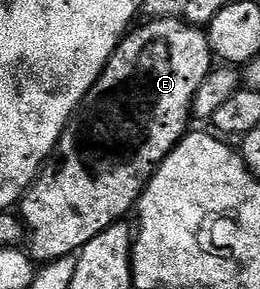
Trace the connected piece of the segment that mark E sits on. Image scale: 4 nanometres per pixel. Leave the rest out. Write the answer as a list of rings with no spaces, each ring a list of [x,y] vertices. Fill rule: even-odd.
[[[157,17],[146,23],[140,29],[132,28],[120,41],[77,115],[72,117],[55,150],[39,170],[39,176],[23,194],[21,216],[29,230],[29,253],[36,262],[78,254],[89,239],[124,220],[126,213],[138,206],[159,164],[189,132],[187,124],[193,121],[195,96],[213,68],[211,40],[200,26],[177,17]]]

